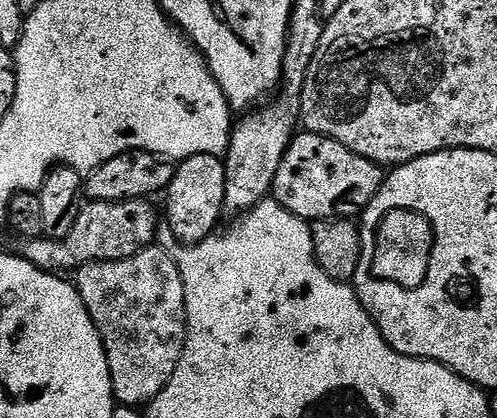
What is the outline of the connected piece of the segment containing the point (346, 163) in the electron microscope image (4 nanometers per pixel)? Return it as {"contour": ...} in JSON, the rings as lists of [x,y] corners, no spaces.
{"contour":[[[303,130],[295,134],[294,140],[288,145],[284,157],[280,161],[280,169],[276,169],[272,198],[288,213],[307,221],[332,219],[335,217],[358,217],[366,210],[366,206],[376,197],[382,188],[384,178],[383,168],[377,163],[368,161],[368,157],[360,157],[360,153],[352,153],[340,141],[332,137],[317,135]]]}

